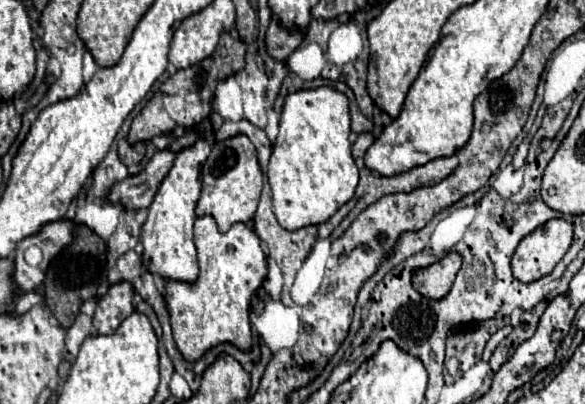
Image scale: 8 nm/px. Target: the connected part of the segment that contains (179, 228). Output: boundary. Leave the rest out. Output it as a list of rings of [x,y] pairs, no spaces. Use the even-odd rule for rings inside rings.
[[[197,140],[191,148],[177,152],[175,162],[159,190],[149,204],[149,214],[141,226],[141,244],[143,244],[143,264],[149,272],[157,272],[167,280],[187,280],[195,282],[197,278],[197,252],[193,244],[193,222],[195,222],[195,204],[199,200],[201,182],[199,170],[201,162],[207,160],[211,144],[207,140]]]

